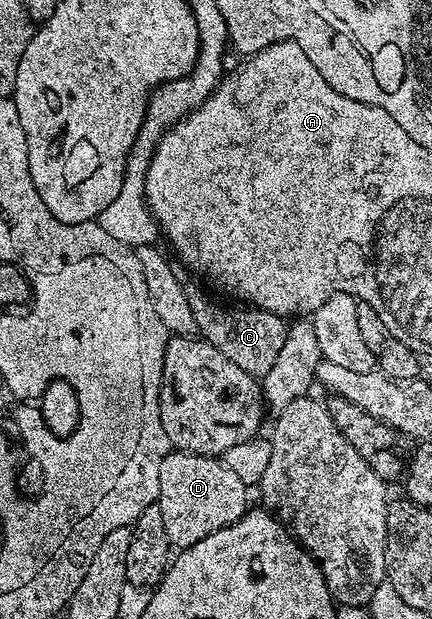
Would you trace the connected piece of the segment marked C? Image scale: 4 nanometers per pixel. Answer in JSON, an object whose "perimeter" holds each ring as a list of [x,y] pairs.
{"perimeter":[[[190,295],[191,310],[195,314],[197,332],[211,346],[215,346],[235,366],[252,376],[264,378],[273,372],[275,362],[279,358],[279,350],[283,350],[283,342],[287,338],[287,320],[284,316],[276,316],[262,308],[252,306],[233,306],[216,304],[205,296]]]}

